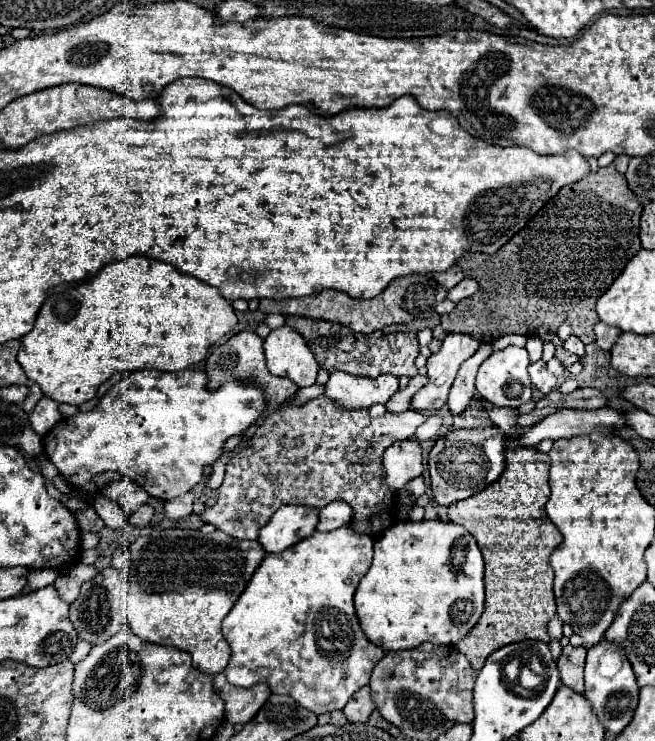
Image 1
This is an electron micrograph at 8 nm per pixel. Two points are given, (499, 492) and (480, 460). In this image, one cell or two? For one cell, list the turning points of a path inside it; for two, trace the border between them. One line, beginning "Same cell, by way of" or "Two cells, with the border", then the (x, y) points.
Two cells, with the border (448, 506), (458, 501), (469, 499), (472, 495), (478, 494), (482, 489), (494, 484), (496, 479), (500, 478), (505, 467), (505, 448)

